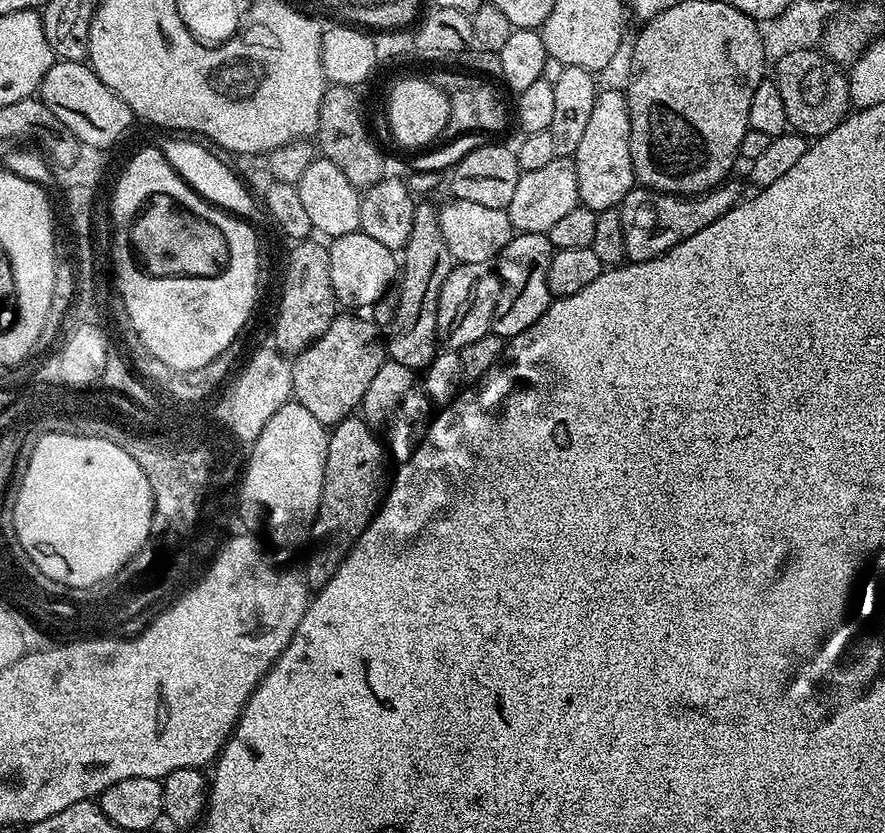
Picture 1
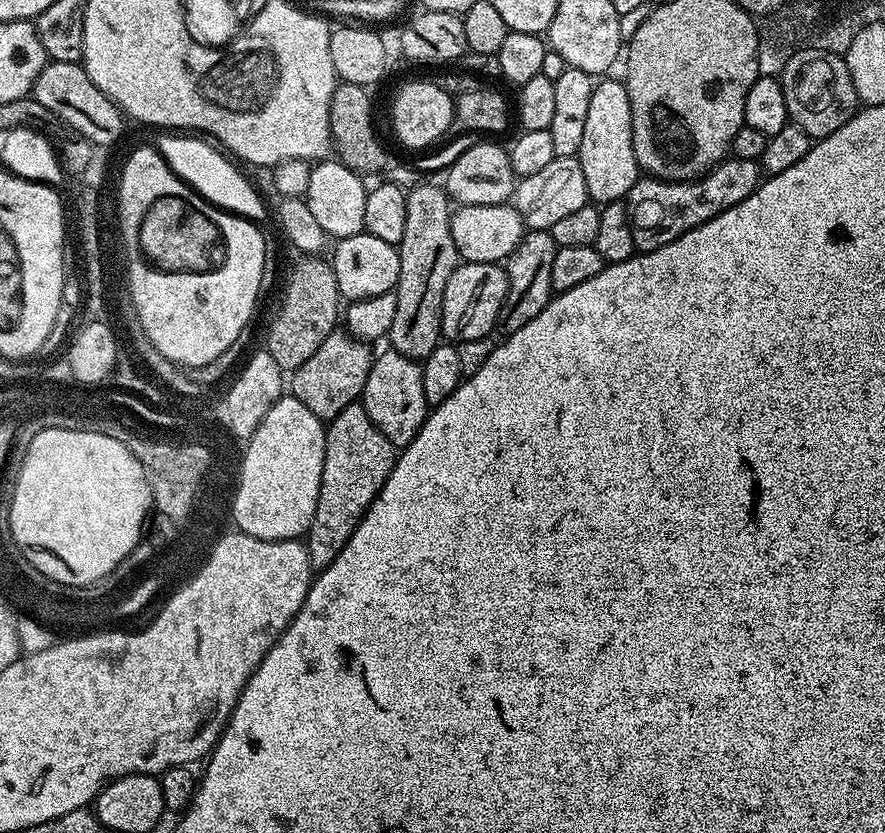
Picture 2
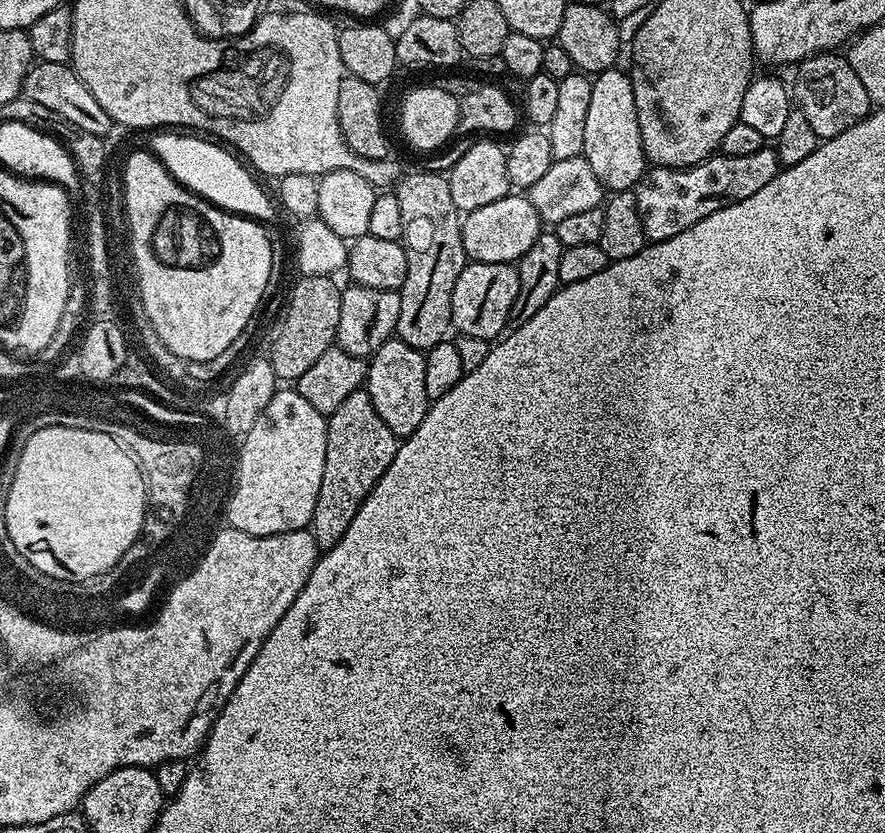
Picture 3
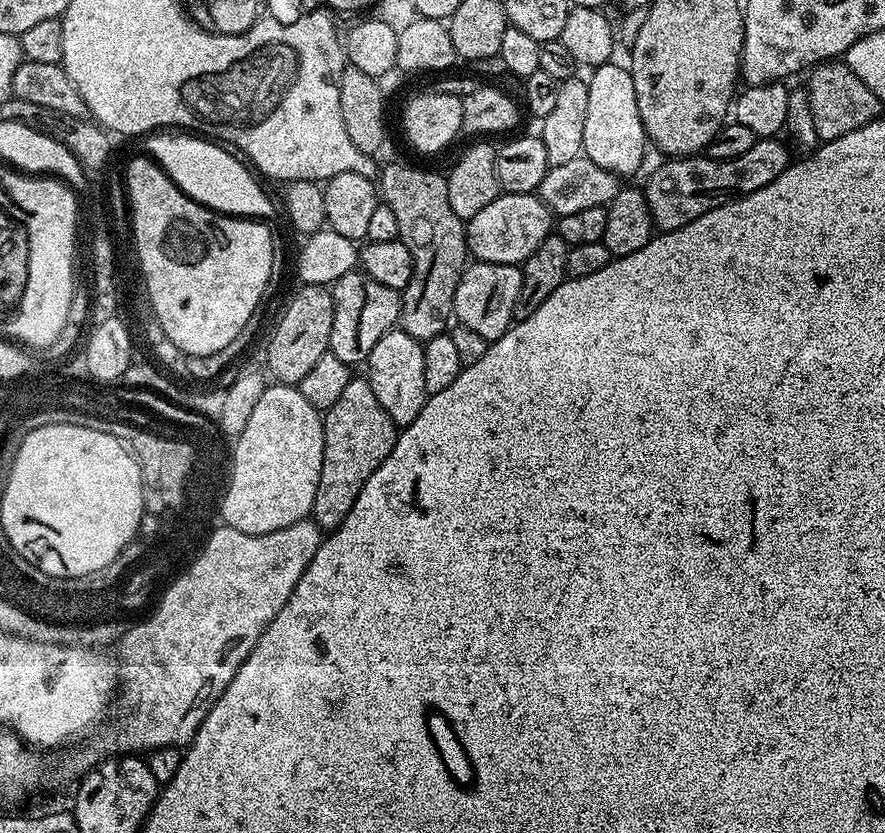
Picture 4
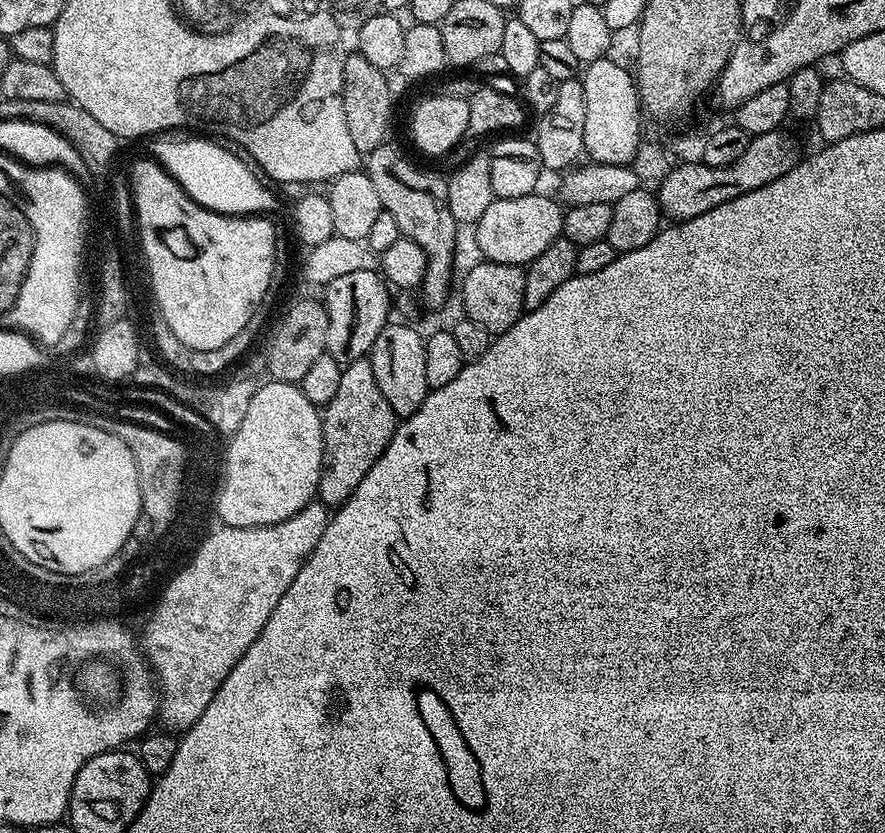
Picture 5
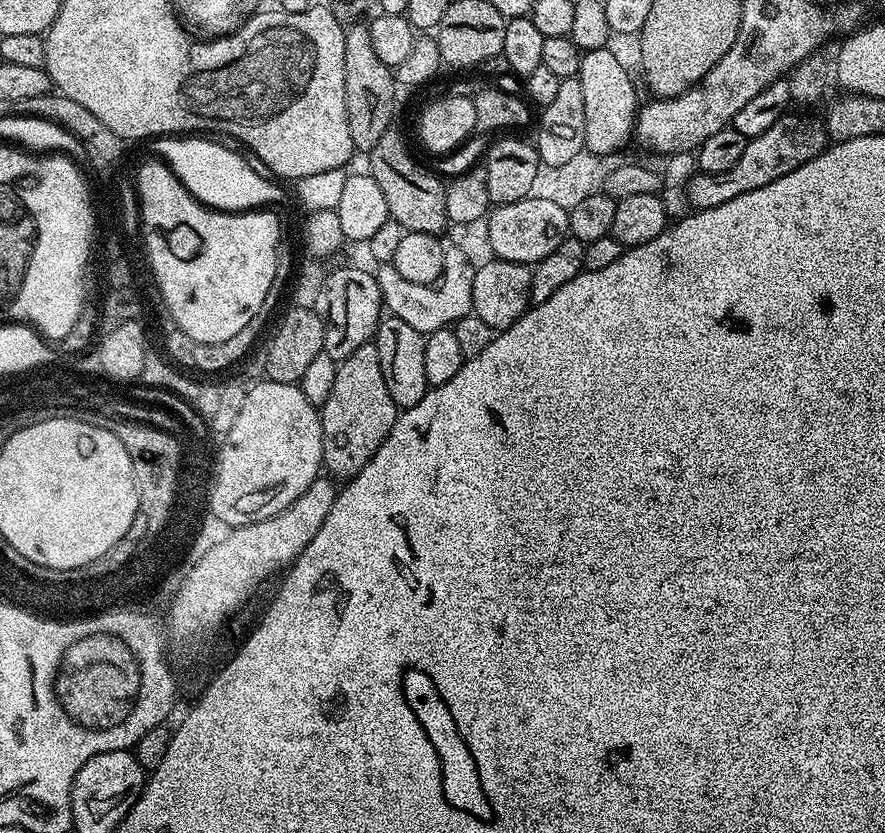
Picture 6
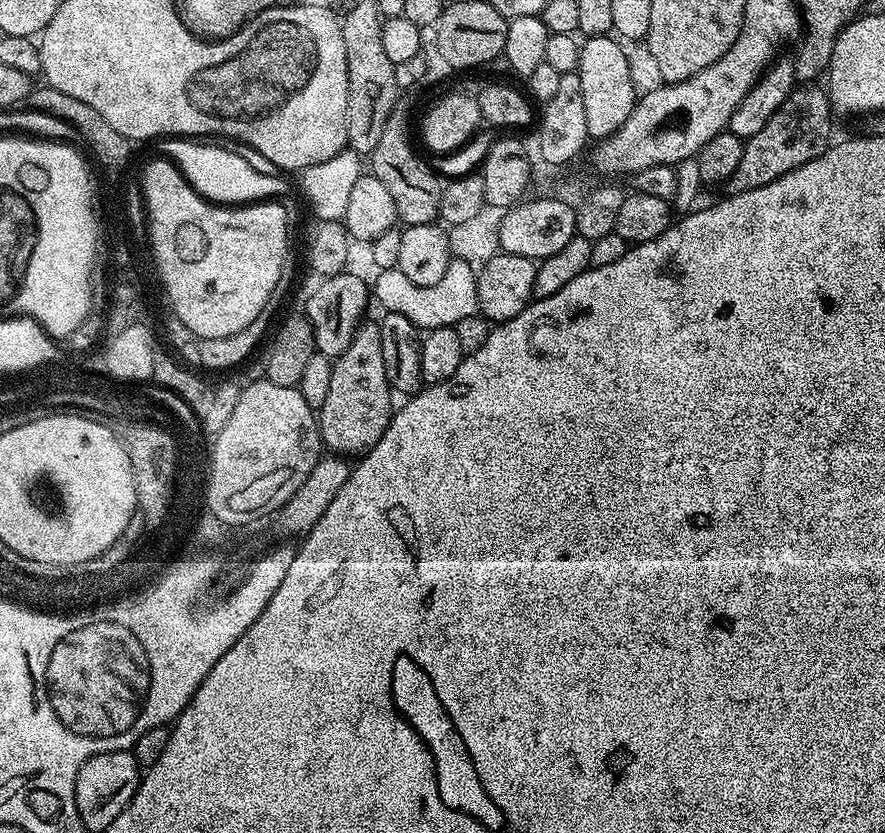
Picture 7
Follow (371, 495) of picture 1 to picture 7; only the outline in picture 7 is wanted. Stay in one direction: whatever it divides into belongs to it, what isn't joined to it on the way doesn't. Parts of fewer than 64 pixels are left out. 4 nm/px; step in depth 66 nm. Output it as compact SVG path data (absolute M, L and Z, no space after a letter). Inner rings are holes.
M361 323L350 346L332 360L330 390L318 409L318 427L323 447L329 453L356 458L368 452L386 434L392 421L394 391L388 382L382 358L382 334L379 323Z

